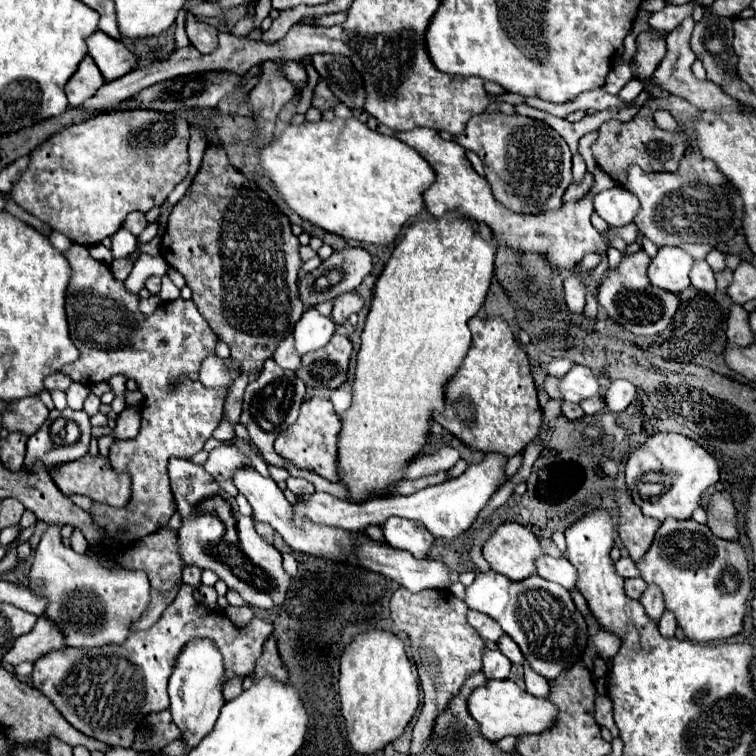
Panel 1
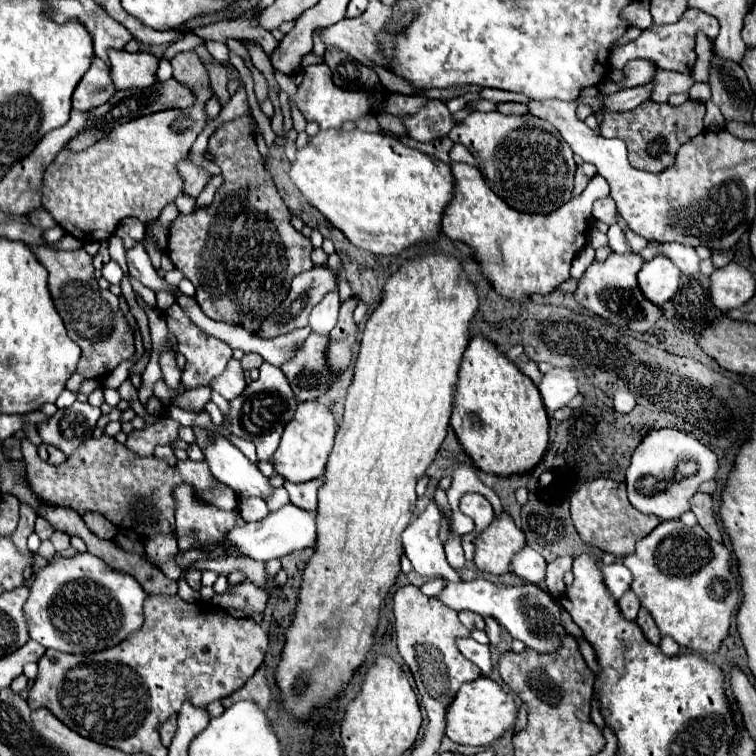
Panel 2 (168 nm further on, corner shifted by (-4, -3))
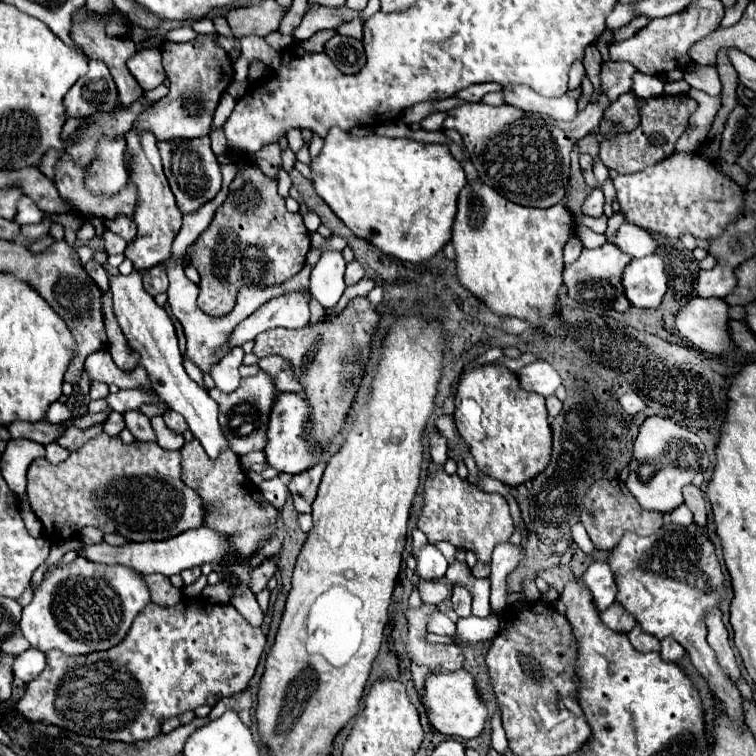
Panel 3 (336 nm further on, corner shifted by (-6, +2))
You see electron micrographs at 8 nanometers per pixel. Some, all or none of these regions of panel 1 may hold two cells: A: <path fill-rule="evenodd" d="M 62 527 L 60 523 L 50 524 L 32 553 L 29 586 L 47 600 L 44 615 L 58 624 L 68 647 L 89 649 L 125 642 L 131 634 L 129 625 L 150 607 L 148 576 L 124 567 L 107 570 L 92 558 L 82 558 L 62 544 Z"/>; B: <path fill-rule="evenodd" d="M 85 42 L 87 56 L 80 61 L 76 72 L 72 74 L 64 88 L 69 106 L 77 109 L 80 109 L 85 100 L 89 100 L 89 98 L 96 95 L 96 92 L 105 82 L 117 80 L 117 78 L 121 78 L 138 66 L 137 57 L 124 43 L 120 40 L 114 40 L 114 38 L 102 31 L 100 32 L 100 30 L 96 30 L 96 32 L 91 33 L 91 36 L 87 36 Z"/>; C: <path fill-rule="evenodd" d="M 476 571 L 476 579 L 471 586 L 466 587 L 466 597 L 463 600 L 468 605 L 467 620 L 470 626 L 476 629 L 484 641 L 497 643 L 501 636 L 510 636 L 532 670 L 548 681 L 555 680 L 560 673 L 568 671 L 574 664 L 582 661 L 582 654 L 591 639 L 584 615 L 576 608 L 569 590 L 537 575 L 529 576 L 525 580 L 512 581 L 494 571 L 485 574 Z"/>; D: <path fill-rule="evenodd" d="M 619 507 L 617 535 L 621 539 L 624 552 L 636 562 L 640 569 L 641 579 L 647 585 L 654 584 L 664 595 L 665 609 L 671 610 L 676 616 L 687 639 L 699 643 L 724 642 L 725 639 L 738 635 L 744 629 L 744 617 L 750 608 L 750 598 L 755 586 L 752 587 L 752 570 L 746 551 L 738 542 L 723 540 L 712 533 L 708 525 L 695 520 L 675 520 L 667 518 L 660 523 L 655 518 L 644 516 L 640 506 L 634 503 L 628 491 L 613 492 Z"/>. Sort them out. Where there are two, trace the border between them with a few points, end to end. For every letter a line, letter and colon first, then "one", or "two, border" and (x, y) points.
A: one
B: two, border (87, 55), (93, 60), (105, 81)
C: two, border (469, 609), (475, 609), (489, 615), (505, 634)
D: two, border (661, 523), (655, 531), (655, 536), (649, 548), (641, 559), (636, 562)

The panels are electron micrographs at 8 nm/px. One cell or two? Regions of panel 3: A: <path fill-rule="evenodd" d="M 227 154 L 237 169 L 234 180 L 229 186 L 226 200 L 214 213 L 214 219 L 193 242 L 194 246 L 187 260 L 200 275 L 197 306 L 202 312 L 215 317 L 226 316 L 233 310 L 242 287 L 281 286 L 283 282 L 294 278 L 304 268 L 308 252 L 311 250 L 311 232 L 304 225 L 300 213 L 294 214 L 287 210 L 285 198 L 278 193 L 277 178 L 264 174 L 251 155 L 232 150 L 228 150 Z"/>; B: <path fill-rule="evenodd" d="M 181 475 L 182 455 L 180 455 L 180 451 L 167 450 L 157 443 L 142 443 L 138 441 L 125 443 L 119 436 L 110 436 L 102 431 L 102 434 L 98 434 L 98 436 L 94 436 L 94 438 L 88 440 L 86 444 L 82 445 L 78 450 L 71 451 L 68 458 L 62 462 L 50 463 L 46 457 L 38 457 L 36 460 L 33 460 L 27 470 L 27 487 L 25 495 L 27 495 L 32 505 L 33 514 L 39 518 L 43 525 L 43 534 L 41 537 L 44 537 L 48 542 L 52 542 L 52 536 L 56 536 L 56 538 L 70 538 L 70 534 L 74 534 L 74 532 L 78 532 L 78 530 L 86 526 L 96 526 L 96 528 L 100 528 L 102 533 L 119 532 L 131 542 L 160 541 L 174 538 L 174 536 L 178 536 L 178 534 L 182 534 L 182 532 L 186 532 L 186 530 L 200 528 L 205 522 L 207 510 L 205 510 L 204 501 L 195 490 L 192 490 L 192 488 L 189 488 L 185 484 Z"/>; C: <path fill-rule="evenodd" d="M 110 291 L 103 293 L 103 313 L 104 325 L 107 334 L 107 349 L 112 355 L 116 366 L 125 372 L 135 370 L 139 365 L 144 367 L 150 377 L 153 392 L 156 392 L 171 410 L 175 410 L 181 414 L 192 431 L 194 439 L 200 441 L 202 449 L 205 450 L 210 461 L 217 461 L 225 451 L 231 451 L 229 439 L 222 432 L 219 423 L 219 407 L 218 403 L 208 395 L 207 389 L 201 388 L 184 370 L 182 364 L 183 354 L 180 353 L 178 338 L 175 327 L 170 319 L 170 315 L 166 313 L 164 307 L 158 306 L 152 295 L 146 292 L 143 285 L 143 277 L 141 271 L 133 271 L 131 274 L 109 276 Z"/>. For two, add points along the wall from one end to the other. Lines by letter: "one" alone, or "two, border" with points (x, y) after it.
A: one
B: one
C: two, border (110, 290), (115, 318), (128, 343), (140, 357), (139, 364)

